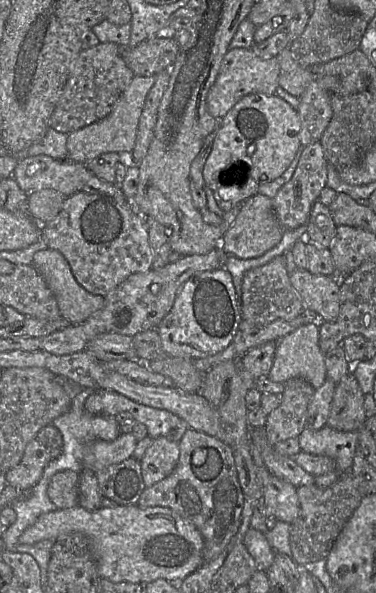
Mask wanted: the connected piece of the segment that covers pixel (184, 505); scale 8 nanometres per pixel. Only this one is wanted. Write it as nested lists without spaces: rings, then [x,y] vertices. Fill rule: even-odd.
[[[188,428],[179,441],[180,455],[178,463],[172,473],[146,488],[137,503],[140,508],[166,507],[177,513],[187,524],[192,526],[201,536],[203,541],[202,556],[204,563],[216,558],[228,545],[236,534],[244,507],[244,496],[238,482],[237,471],[232,448],[217,438]],[[197,449],[205,449],[209,452],[207,461],[198,468],[192,468],[191,458]]]

